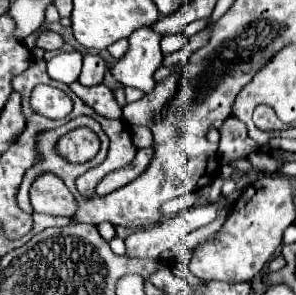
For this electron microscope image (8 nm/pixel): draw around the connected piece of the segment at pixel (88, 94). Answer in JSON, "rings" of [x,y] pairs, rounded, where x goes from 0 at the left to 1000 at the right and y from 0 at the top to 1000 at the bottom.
{"rings":[[[264,275],[236,288],[236,302],[297,356],[311,363],[331,390],[351,390],[365,403],[412,403],[412,369],[399,363],[378,308],[351,288],[318,288],[318,295],[277,295]]]}

